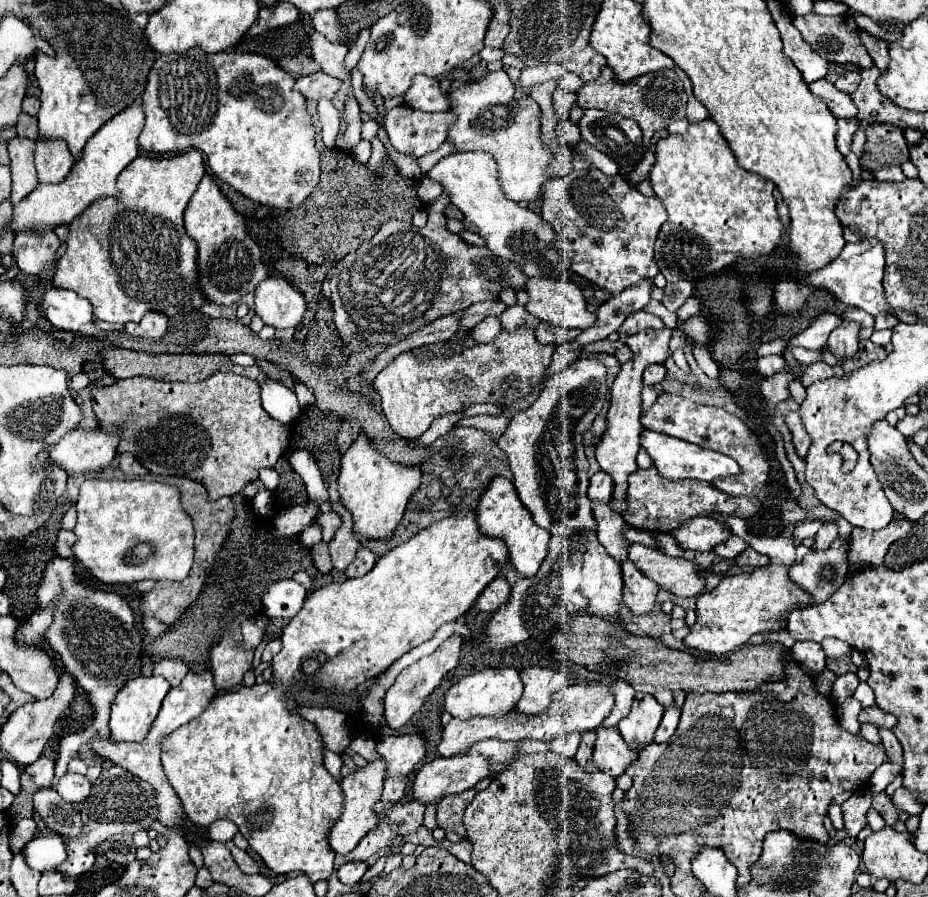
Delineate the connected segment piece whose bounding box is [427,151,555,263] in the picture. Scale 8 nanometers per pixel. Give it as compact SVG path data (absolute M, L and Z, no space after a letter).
M459 151L443 157L427 177L443 185L443 193L465 215L465 219L477 225L479 235L487 241L487 247L513 263L529 263L553 245L553 227L543 221L541 215L519 207L519 203L507 199L501 191L497 177L497 161L483 151Z

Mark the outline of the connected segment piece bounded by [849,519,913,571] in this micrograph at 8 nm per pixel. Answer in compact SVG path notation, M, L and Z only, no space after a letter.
M911 521L901 523L889 523L881 531L873 531L871 539L867 541L867 531L853 529L853 543L849 551L849 569L871 569L879 567L883 563L883 557L889 549L889 545L901 537L905 537L911 529Z

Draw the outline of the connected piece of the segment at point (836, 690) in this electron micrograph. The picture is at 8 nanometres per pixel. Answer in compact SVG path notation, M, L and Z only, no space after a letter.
M845 673L845 675L839 675L833 683L833 691L831 691L831 699L841 705L845 699L849 699L855 689L859 685L859 677L855 673Z

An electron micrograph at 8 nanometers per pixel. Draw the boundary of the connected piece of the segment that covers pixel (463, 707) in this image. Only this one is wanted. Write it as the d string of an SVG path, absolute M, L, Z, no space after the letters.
M503 667L503 669L483 669L479 673L473 673L469 677L463 677L457 681L447 693L443 707L451 717L457 719L469 719L475 715L481 717L501 717L507 711L511 711L519 697L523 693L523 683L519 679L519 671L513 667Z

